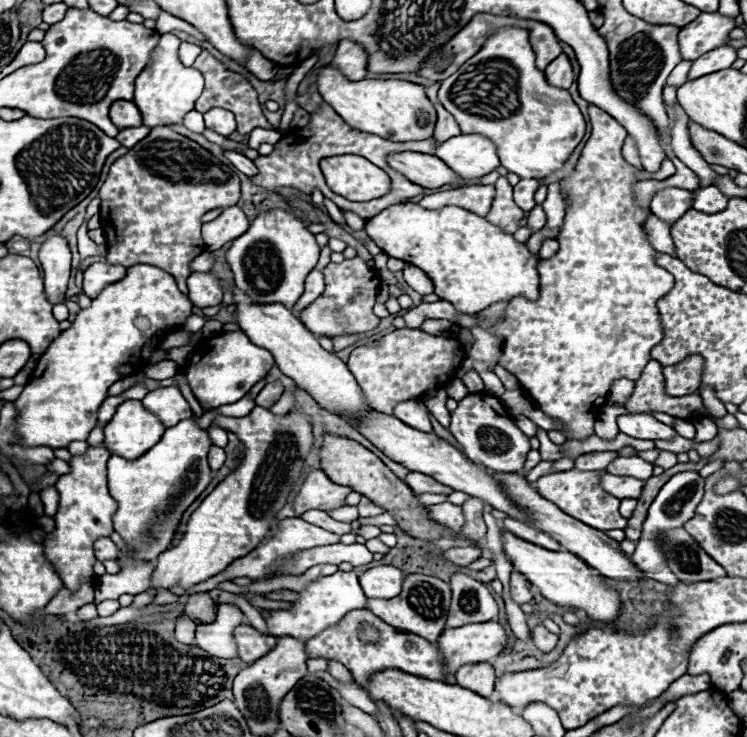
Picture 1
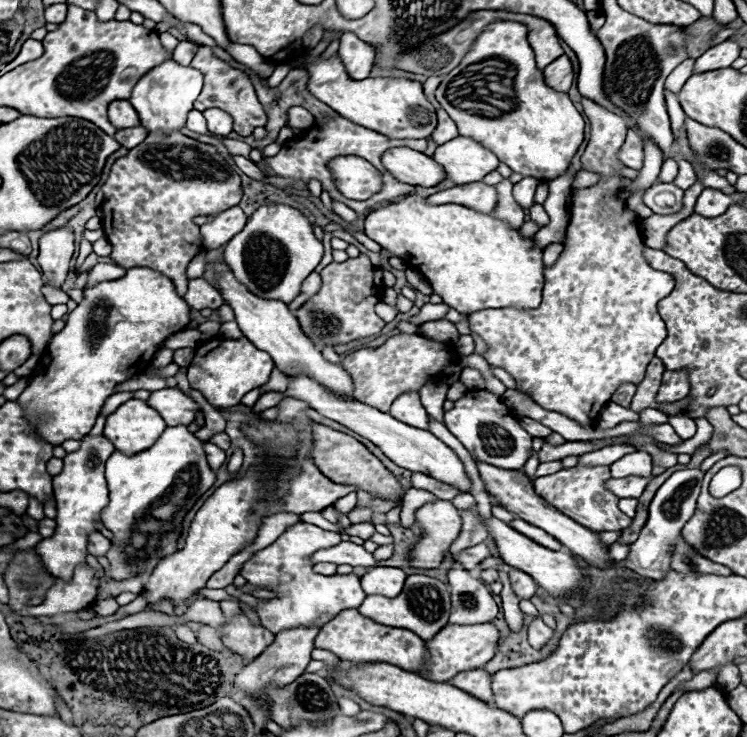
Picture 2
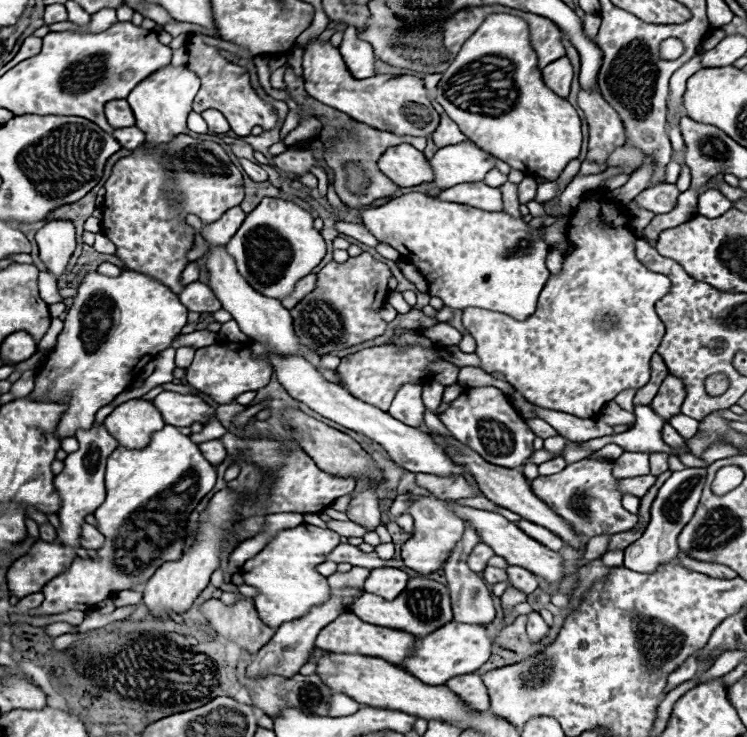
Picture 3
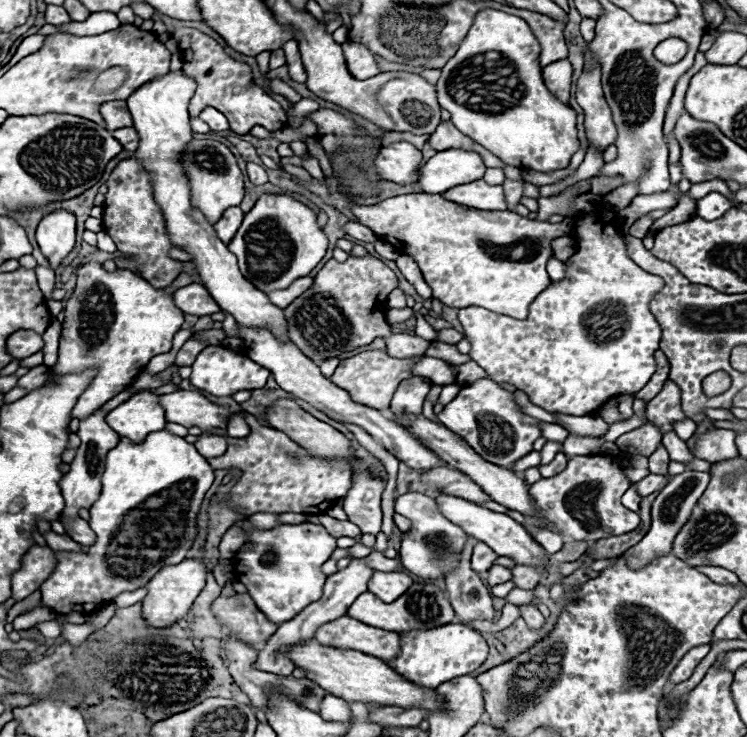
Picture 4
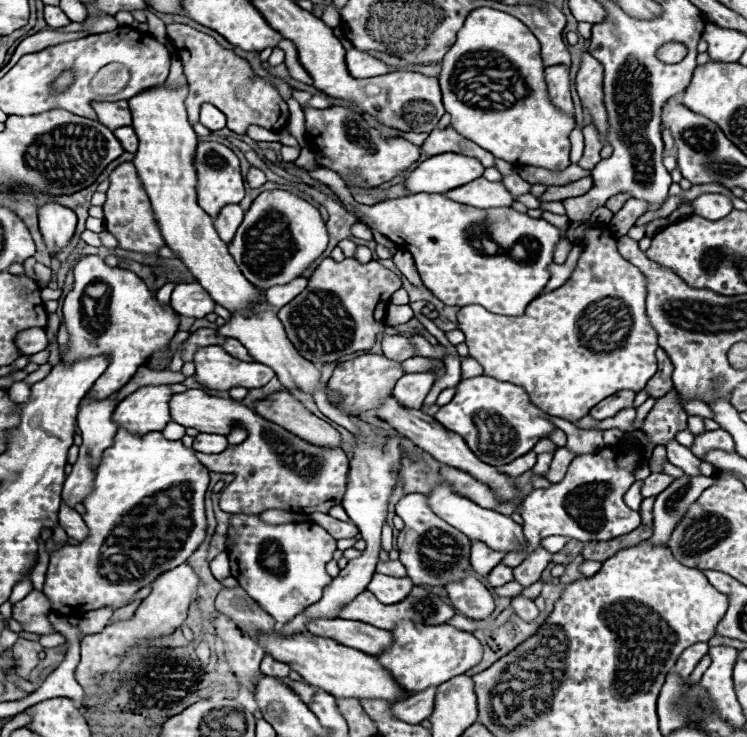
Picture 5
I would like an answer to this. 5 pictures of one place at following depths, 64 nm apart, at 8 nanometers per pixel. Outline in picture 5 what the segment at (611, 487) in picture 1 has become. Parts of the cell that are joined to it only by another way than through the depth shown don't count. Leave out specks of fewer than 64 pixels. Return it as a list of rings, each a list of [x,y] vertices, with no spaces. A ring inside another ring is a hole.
[[[650,474],[644,482],[642,482],[642,496],[648,498],[648,496],[656,496],[660,494],[662,490],[666,490],[670,484],[672,484],[672,476],[668,474]]]

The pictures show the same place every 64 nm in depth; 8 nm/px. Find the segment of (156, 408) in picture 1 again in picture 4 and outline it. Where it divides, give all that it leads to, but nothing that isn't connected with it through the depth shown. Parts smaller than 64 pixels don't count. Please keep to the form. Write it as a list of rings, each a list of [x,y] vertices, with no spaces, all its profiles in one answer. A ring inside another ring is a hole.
[[[190,390],[162,394],[160,404],[164,408],[166,422],[182,424],[186,428],[198,426],[204,432],[212,428],[226,428],[226,422],[232,416],[228,410],[212,404],[200,392]]]

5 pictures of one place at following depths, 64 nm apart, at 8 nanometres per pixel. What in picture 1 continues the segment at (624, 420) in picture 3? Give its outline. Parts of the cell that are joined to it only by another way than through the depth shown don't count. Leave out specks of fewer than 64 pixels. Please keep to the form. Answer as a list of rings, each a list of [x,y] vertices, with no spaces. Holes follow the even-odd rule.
[[[604,406],[600,420],[596,422],[596,436],[602,440],[614,440],[618,434],[618,426],[616,426],[616,418],[620,414],[626,414],[624,408],[616,408],[616,406]]]

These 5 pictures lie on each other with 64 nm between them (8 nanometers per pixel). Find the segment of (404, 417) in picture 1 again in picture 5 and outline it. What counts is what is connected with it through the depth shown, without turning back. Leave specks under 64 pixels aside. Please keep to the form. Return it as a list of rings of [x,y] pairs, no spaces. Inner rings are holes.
[[[404,374],[402,382],[396,382],[392,394],[396,400],[400,400],[402,406],[412,406],[414,410],[420,410],[432,384],[434,374]]]

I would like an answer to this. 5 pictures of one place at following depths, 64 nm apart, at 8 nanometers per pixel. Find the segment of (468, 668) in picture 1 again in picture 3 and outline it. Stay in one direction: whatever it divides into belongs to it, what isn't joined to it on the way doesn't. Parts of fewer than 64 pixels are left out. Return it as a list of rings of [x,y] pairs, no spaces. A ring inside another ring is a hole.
[[[472,672],[472,674],[462,674],[456,678],[450,678],[446,682],[446,686],[450,690],[454,690],[472,708],[476,708],[476,710],[488,710],[490,708],[488,690],[486,690],[480,674]]]

